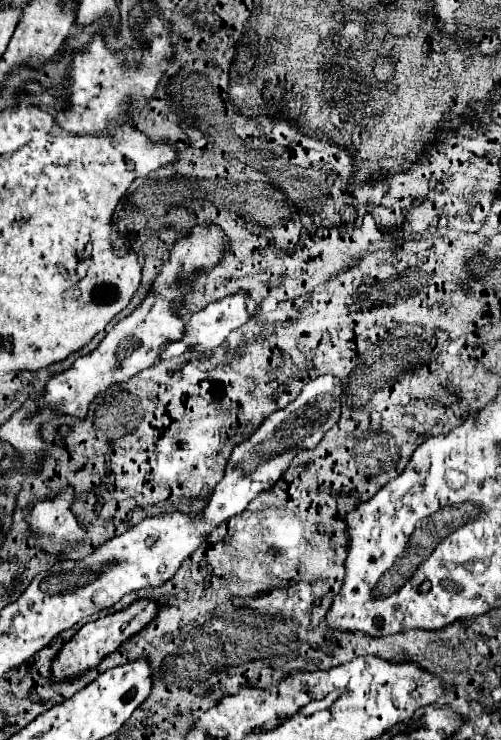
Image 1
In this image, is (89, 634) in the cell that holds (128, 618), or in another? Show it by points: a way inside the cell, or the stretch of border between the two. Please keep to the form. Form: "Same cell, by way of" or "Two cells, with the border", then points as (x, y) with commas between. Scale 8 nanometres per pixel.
Same cell, by way of (110, 631)

